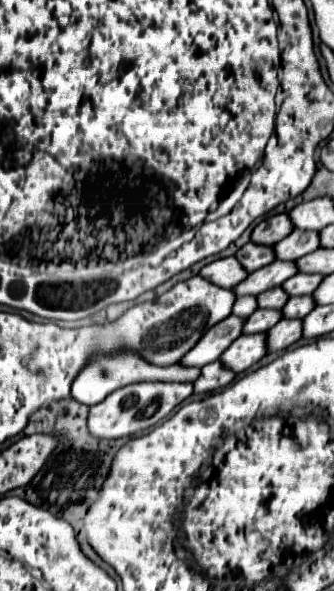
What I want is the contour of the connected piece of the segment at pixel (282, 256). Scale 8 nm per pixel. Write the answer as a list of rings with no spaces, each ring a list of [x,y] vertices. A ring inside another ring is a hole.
[[[292,231],[274,245],[274,255],[278,261],[296,261],[318,247],[318,231]]]

